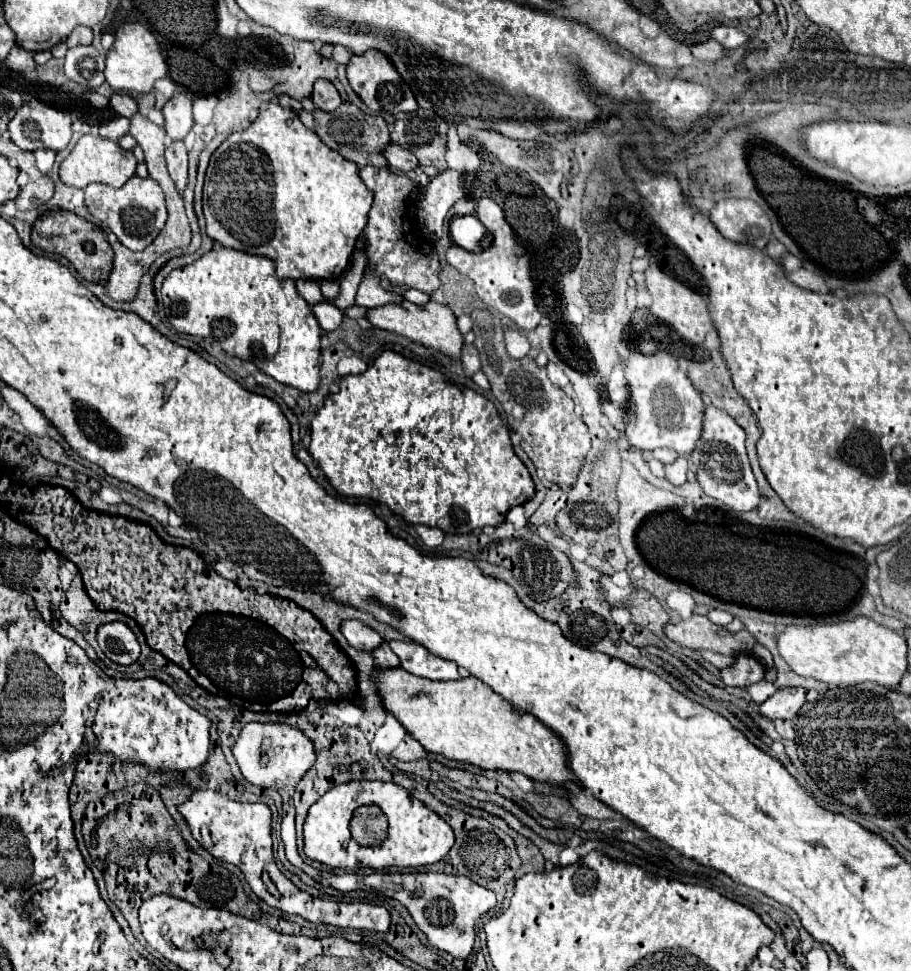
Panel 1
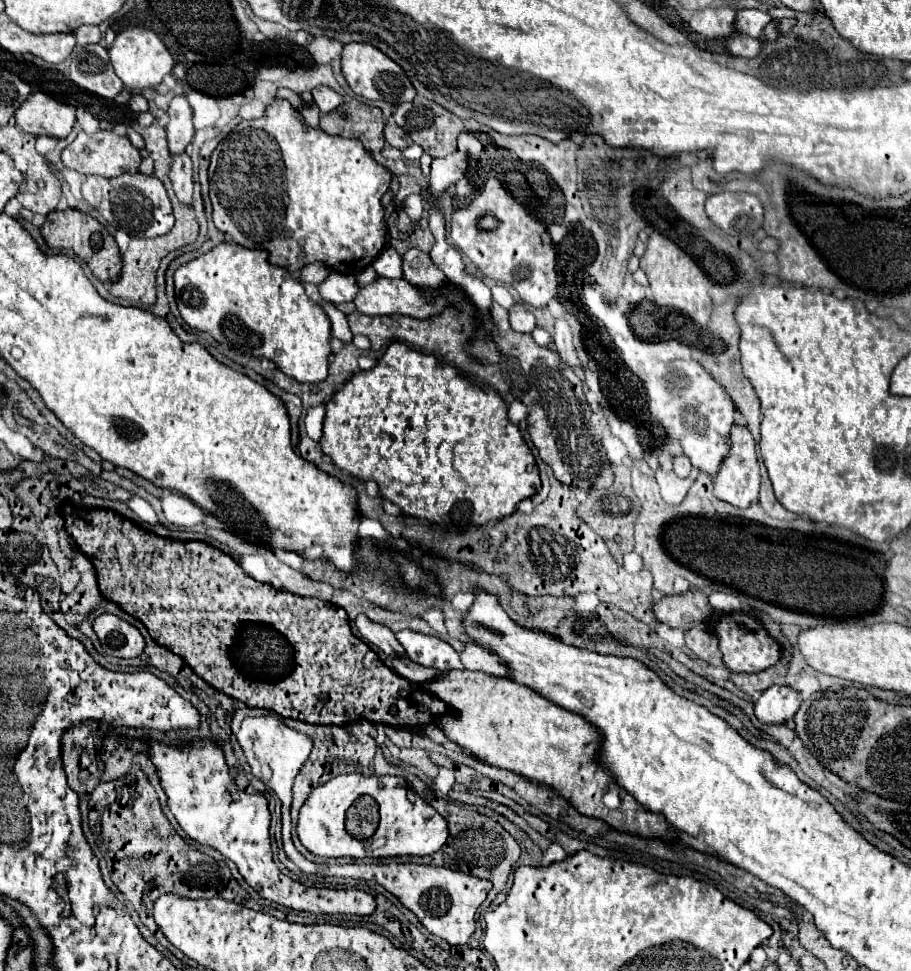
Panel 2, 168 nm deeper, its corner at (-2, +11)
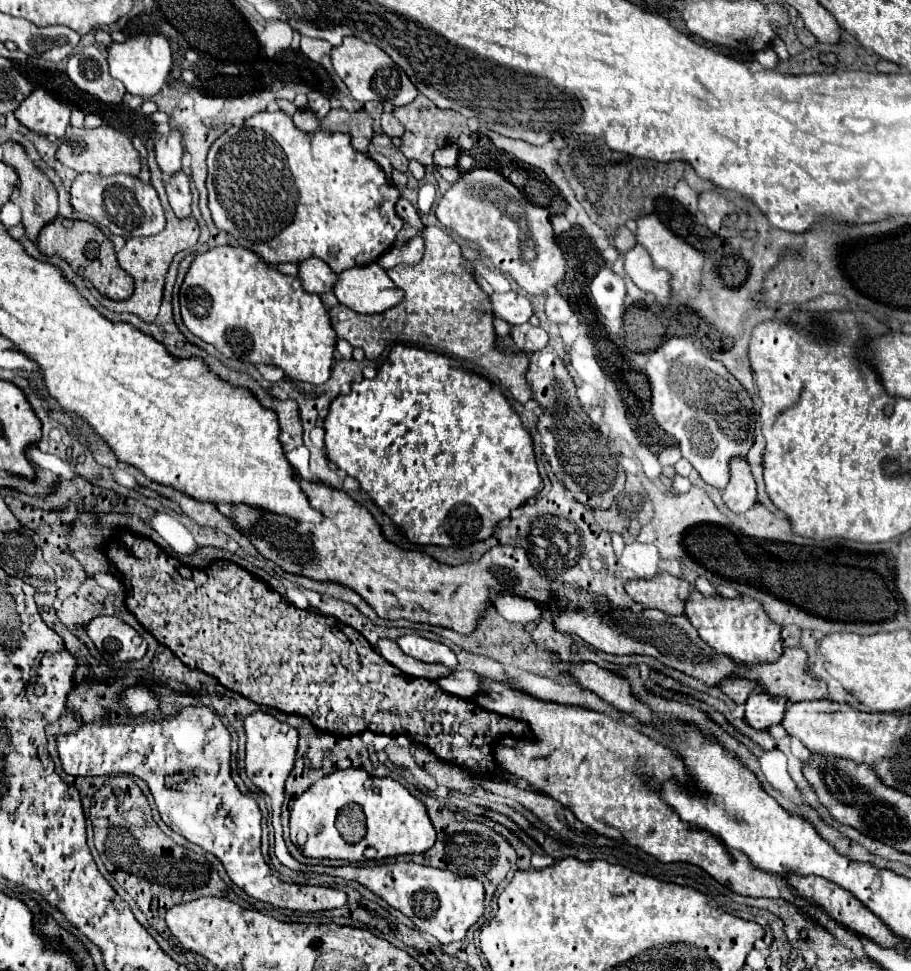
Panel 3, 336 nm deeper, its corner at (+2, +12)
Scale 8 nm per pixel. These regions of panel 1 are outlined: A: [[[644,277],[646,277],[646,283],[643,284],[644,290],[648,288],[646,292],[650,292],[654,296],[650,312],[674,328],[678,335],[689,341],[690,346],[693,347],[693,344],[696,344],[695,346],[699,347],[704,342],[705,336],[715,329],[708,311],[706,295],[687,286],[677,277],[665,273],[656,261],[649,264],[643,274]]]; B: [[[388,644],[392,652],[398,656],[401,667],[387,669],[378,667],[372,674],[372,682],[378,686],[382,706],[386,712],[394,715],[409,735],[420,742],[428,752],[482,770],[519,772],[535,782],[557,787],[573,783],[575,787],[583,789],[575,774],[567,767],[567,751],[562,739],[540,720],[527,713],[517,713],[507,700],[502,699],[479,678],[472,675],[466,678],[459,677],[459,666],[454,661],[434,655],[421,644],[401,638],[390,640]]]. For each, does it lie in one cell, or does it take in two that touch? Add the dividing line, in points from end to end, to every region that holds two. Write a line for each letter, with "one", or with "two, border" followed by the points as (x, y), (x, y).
A: one
B: two, border (400, 667), (428, 679), (459, 679)

